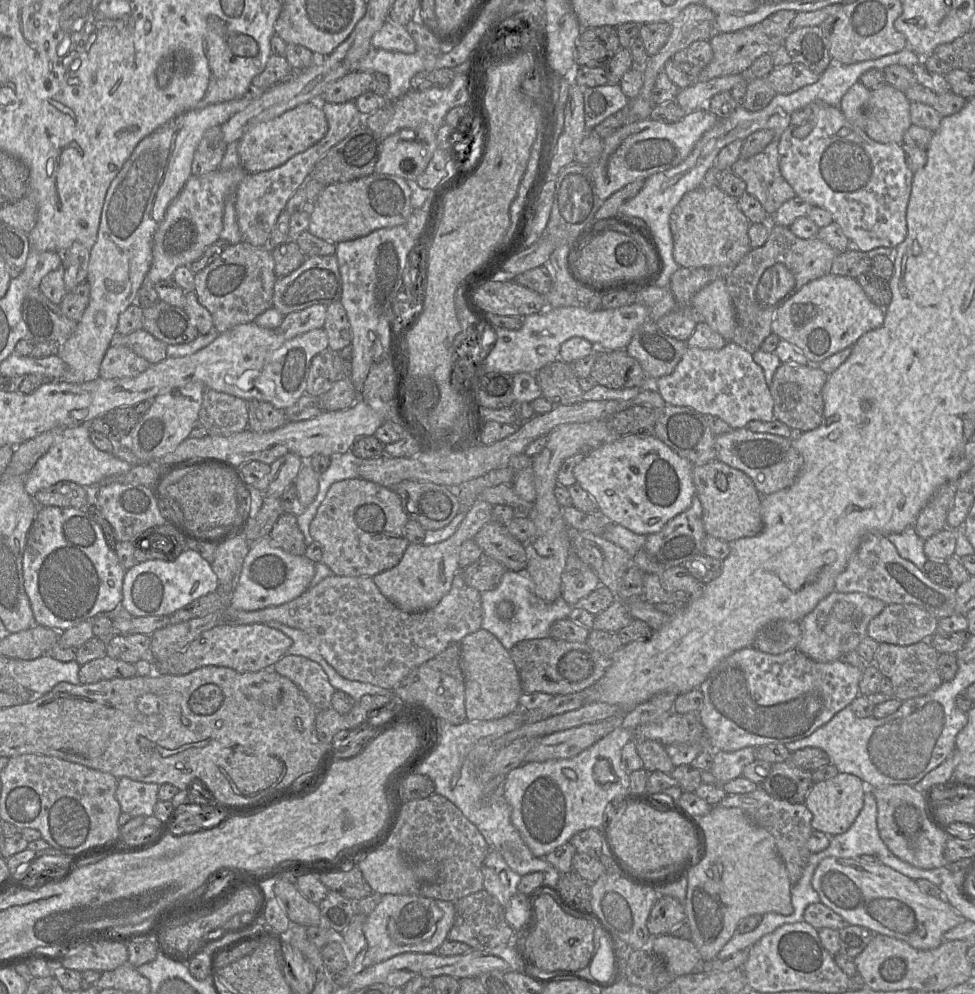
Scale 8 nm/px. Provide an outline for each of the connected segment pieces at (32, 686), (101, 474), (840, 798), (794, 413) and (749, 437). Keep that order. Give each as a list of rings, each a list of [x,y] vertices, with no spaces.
[[[48,656],[33,660],[9,659],[8,672],[21,686],[34,696],[42,696],[58,683],[78,685],[80,664],[75,660],[61,662]]]
[[[89,425],[69,427],[61,430],[49,450],[41,456],[24,480],[25,491],[34,498],[35,494],[61,481],[70,481],[92,491],[104,480],[124,474],[132,465],[118,459],[112,453],[97,449],[90,439]]]
[[[839,773],[829,780],[815,783],[804,801],[812,814],[812,828],[831,836],[845,833],[859,815],[867,789],[860,778],[849,773]]]
[[[782,363],[775,371],[770,384],[775,419],[800,432],[817,428],[823,421],[822,389],[828,376],[819,365]]]
[[[737,428],[716,436],[717,459],[745,472],[763,497],[792,485],[802,465],[803,457],[793,446],[791,439],[771,433],[753,432]]]

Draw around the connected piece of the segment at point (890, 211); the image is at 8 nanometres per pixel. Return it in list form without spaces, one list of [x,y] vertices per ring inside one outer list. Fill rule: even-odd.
[[[812,103],[791,115],[788,127],[778,138],[779,168],[796,197],[830,212],[856,250],[896,248],[907,235],[906,211],[914,174],[907,166],[903,145],[873,141],[850,123],[839,107]]]

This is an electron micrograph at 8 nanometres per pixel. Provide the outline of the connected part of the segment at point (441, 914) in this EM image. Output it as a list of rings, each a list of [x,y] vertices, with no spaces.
[[[385,894],[380,903],[366,916],[363,933],[367,941],[364,967],[386,961],[401,953],[434,953],[446,941],[453,926],[453,902],[426,898],[421,895]]]

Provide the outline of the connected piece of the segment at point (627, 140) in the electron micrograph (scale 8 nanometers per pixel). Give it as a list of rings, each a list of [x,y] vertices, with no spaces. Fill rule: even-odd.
[[[708,110],[688,112],[677,123],[660,123],[650,119],[626,124],[610,136],[603,138],[603,157],[597,163],[589,163],[594,176],[598,195],[602,201],[627,184],[638,179],[647,179],[655,173],[664,172],[680,165],[693,151],[703,134],[714,127],[720,118]]]

